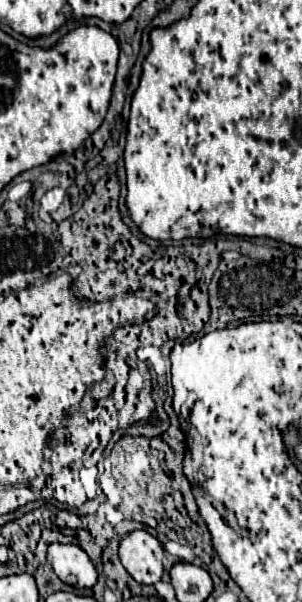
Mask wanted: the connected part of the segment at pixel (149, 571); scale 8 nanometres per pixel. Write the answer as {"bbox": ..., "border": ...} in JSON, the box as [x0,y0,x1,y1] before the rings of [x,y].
{"bbox":[119,531,165,585],"border":[[[133,531],[123,537],[119,545],[119,557],[127,573],[141,585],[155,585],[165,573],[165,551],[161,543],[147,531]]]}

